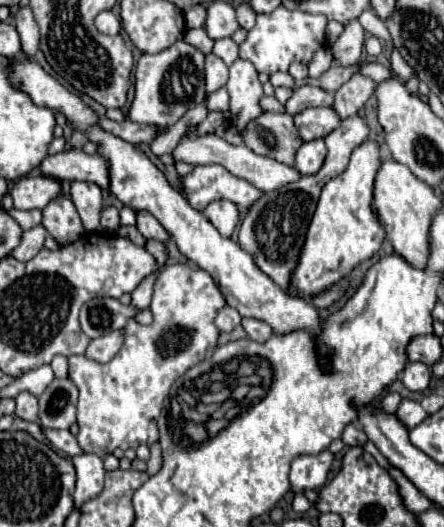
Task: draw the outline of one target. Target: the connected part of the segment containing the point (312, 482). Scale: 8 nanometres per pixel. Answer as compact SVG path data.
M323 450L319 454L299 454L295 456L291 464L291 488L295 492L303 492L307 488L317 490L325 484L329 468L333 462L333 454L329 450Z

